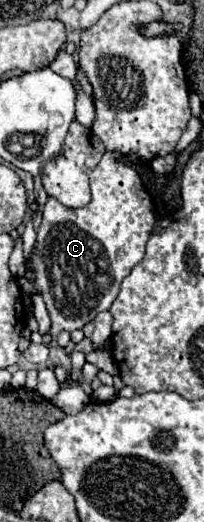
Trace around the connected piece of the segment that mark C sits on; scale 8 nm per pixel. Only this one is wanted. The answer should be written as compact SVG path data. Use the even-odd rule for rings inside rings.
M105 152L99 160L97 168L91 172L91 202L83 208L71 210L65 208L55 198L49 198L43 206L43 220L41 228L37 232L37 240L33 246L33 254L29 260L29 266L35 274L35 280L23 278L25 288L23 294L41 294L45 300L45 306L51 316L51 348L57 348L57 336L61 330L73 332L77 328L83 328L87 322L91 322L99 312L109 310L113 300L119 294L121 280L137 266L137 262L145 256L145 244L149 240L149 234L153 230L157 220L155 216L155 203L150 192L143 186L143 180L139 172L125 162L121 162L119 152Z

